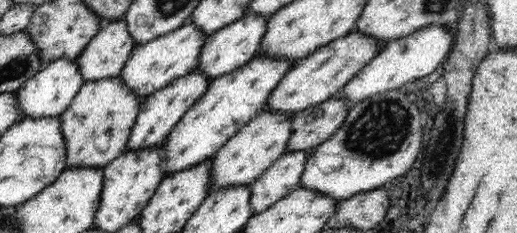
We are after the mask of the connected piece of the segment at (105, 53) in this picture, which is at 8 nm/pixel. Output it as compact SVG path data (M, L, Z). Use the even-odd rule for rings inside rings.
M125 18L106 21L101 31L77 58L85 82L119 76L139 46L129 31Z

